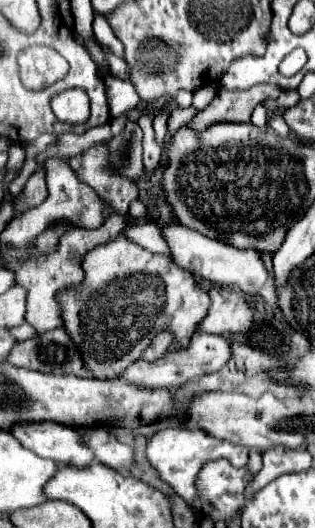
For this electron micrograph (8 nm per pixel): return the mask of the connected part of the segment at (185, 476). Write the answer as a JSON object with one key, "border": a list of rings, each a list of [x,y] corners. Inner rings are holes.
{"border":[[[166,428],[160,430],[158,434],[154,434],[148,440],[148,448],[146,448],[148,460],[152,462],[152,466],[160,472],[160,478],[174,488],[174,492],[184,498],[188,504],[194,504],[194,500],[198,498],[198,490],[196,490],[196,476],[202,470],[202,466],[206,462],[214,462],[214,460],[228,460],[234,468],[244,468],[248,462],[248,450],[246,448],[236,448],[234,444],[226,442],[226,440],[212,440],[208,442],[208,436],[200,430],[200,428]]]}

